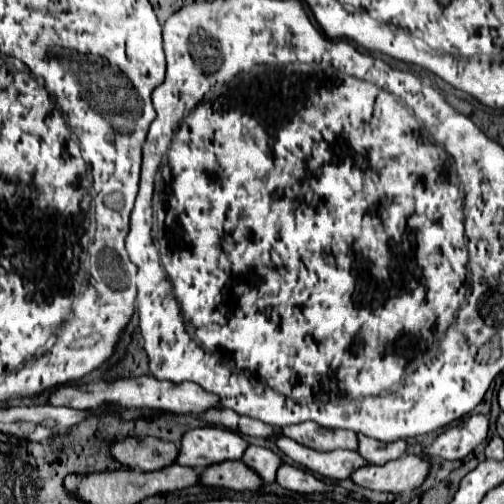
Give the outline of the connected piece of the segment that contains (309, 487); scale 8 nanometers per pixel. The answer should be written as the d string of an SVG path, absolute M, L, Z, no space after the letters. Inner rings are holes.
M281 463L277 469L277 483L289 491L297 491L297 493L321 493L321 491L329 491L333 489L333 485L327 485L319 479L315 479L309 471L289 465L289 463Z

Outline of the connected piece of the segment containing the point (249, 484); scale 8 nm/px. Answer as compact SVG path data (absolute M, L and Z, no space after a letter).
M221 461L207 465L201 471L199 483L211 487L225 487L233 491L245 491L257 489L261 485L261 479L247 465L241 465L241 461Z

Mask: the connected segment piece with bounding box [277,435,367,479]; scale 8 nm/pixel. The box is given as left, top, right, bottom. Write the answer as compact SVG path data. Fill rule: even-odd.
M283 435L277 439L277 447L297 465L329 479L347 479L349 473L353 473L353 469L359 469L361 465L367 463L365 459L359 457L357 451L335 449L335 451L321 453Z

